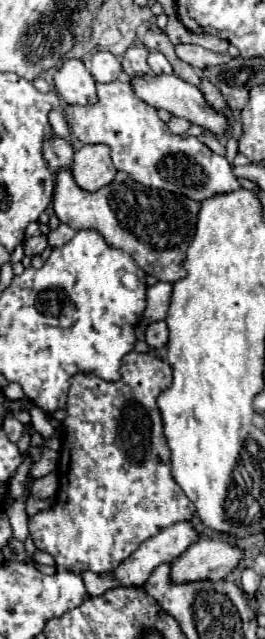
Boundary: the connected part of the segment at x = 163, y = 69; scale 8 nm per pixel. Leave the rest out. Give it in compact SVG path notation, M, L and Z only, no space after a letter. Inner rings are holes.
M149 52L147 64L151 66L151 70L153 70L155 74L173 74L171 64L167 62L167 58L165 58L161 52Z

